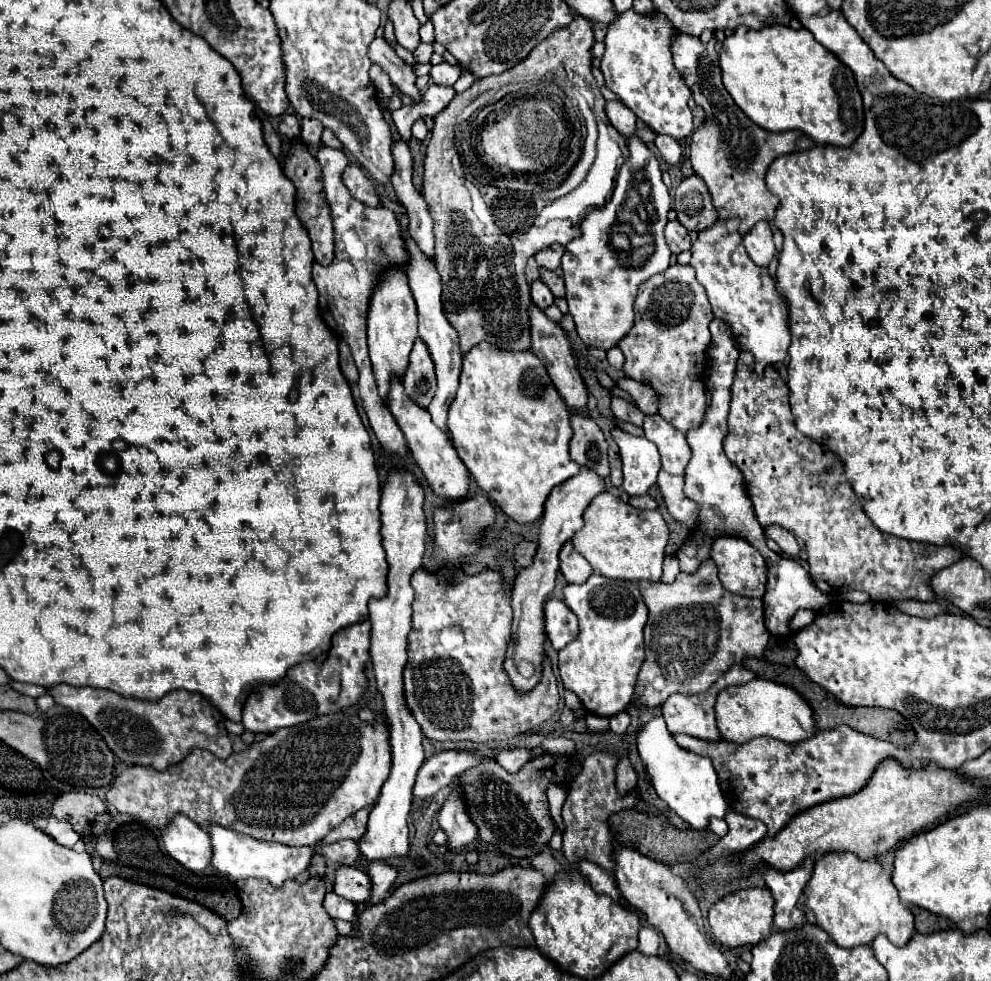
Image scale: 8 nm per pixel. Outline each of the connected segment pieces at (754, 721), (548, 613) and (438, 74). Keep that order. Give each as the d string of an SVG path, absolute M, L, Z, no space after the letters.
M753 678L747 684L723 690L717 696L715 712L717 712L717 726L723 738L737 744L749 742L757 736L767 736L781 740L785 744L795 744L813 738L817 732L809 702L795 688L763 678Z
M551 598L545 602L545 632L555 650L561 650L579 634L577 618L563 600Z
M441 62L441 64L437 64L437 66L431 68L431 74L429 74L429 76L431 76L433 82L439 84L439 86L453 86L453 84L459 80L461 70L459 70L457 66L451 66L451 64L447 64L447 62Z

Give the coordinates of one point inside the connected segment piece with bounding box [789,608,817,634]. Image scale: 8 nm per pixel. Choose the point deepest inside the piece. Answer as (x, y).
(804, 617)

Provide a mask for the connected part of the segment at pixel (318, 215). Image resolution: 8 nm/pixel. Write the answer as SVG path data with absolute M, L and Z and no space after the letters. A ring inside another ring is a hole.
M293 142L291 154L285 160L285 174L297 188L297 216L301 224L305 226L311 242L313 242L313 254L315 260L321 266L327 266L333 260L333 222L327 212L327 202L323 202L323 192L319 190L319 162L313 158L305 144Z

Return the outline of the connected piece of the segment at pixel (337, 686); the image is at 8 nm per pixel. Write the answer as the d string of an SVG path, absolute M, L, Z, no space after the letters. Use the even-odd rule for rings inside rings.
M367 620L347 626L347 630L341 630L335 636L327 662L303 662L303 666L297 666L291 674L287 674L283 684L261 686L251 692L243 706L245 730L253 734L273 734L277 728L297 726L315 716L341 712L359 704L369 690L369 680L365 674L365 666L369 662L369 634L371 624Z

